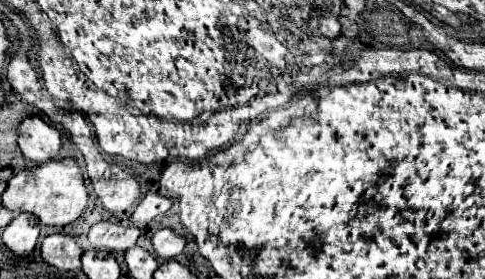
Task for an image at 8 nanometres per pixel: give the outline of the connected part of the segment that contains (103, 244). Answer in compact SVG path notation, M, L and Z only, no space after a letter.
M99 222L89 230L89 244L99 250L109 252L125 252L137 244L139 228L137 226L121 226L115 222Z

